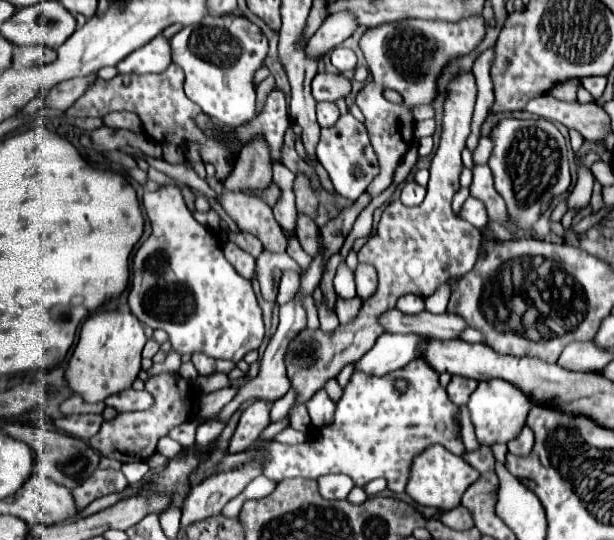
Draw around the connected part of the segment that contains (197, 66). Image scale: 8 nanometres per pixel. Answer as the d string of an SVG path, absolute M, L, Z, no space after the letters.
M241 16L203 18L199 24L185 26L171 38L173 62L185 72L184 92L207 116L229 126L241 126L255 118L253 74L267 56L267 38L261 30Z

